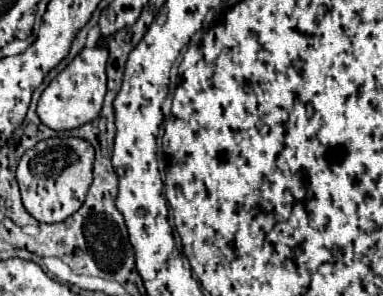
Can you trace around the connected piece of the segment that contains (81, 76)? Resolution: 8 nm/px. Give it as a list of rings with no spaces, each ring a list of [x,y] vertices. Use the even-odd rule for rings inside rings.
[[[83,49],[43,91],[37,105],[37,115],[41,123],[45,123],[55,131],[69,131],[85,125],[87,121],[93,121],[101,111],[105,97],[107,85],[105,65],[107,65],[105,49]]]

